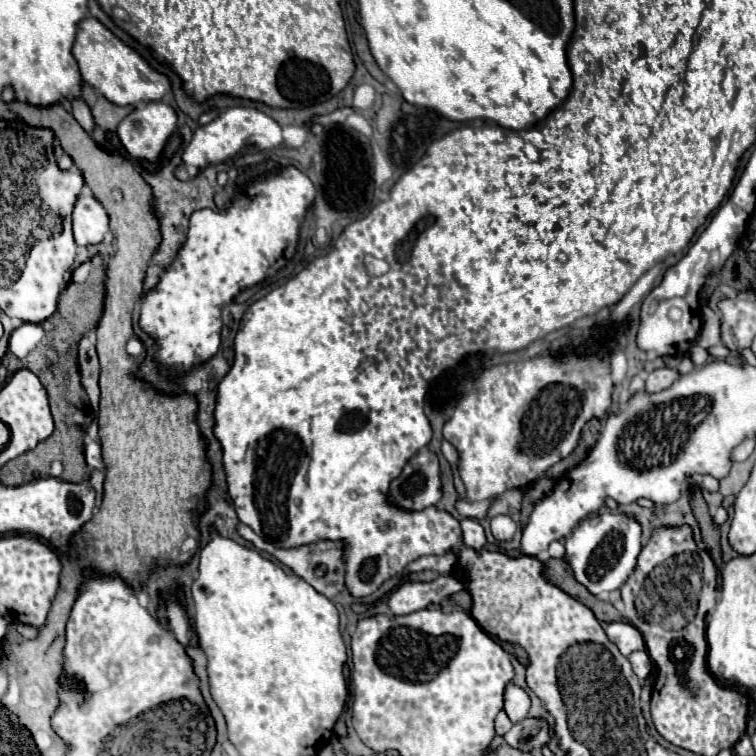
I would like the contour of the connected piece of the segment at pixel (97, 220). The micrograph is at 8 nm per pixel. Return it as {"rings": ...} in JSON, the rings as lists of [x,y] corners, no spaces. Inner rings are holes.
{"rings":[[[81,194],[73,210],[73,236],[79,246],[99,244],[109,230],[109,216],[105,208],[91,194]]]}

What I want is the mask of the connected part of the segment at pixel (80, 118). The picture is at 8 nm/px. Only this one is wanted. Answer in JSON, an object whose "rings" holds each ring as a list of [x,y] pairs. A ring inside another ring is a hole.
{"rings":[[[71,100],[71,112],[73,112],[73,116],[75,116],[75,120],[87,130],[87,132],[91,132],[93,130],[93,126],[95,126],[95,122],[93,122],[93,116],[91,116],[91,110],[89,110],[89,106],[83,102],[83,100]]]}

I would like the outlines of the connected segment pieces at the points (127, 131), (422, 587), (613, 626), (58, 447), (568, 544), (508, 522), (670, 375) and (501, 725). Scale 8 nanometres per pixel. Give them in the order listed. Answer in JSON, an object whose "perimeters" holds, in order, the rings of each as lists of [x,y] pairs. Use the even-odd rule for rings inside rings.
{"perimeters":[[[[165,102],[139,104],[121,124],[119,138],[133,158],[155,162],[177,126],[177,112]]],[[[439,576],[433,582],[403,582],[389,596],[389,608],[395,616],[423,610],[431,604],[439,604],[443,598],[463,590],[465,586],[453,576]]],[[[609,622],[605,632],[623,656],[629,656],[635,650],[645,650],[641,632],[635,626],[631,626],[629,622]]],[[[95,256],[91,258],[91,282],[81,282],[75,284],[71,282],[59,296],[57,312],[45,320],[41,326],[45,328],[45,338],[35,348],[25,360],[19,360],[11,352],[7,352],[1,360],[1,364],[9,370],[9,376],[13,376],[21,368],[29,368],[41,384],[47,390],[49,404],[51,404],[51,414],[55,420],[55,430],[53,434],[39,444],[39,450],[31,450],[17,460],[11,462],[11,486],[23,484],[27,478],[45,478],[49,476],[49,466],[53,460],[59,460],[63,464],[63,474],[61,478],[65,482],[85,482],[89,478],[89,468],[83,458],[83,424],[81,418],[75,414],[75,402],[83,398],[87,402],[85,390],[79,384],[79,368],[77,368],[77,342],[79,338],[97,326],[101,312],[103,312],[103,300],[105,300],[105,268],[101,264],[101,258]],[[15,466],[15,468],[13,468]]],[[[601,512],[585,518],[565,538],[565,560],[573,570],[575,580],[593,596],[619,590],[635,570],[641,552],[641,526],[635,518],[617,512]]],[[[495,516],[491,520],[491,534],[495,536],[495,540],[499,542],[505,542],[505,540],[511,540],[513,534],[517,530],[517,524],[509,518],[509,516]]],[[[659,368],[659,370],[653,370],[647,380],[645,380],[645,392],[661,392],[665,388],[669,388],[675,380],[679,378],[677,370],[671,370],[671,368]]],[[[501,710],[499,716],[495,718],[495,734],[497,734],[497,736],[503,736],[511,726],[513,726],[513,724],[511,724],[511,720],[507,718],[505,710]]]]}

